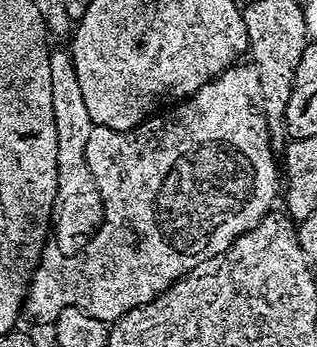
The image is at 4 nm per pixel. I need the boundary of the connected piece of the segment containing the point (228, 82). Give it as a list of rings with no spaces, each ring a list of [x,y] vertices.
[[[239,66],[225,69],[224,72],[217,73],[216,76],[208,80],[197,92],[179,101],[175,105],[173,112],[168,112],[165,116],[152,114],[145,119],[143,124],[137,128],[131,128],[125,132],[110,130],[106,126],[94,126],[90,130],[90,138],[86,138],[86,166],[90,166],[90,174],[96,183],[96,189],[100,195],[100,207],[102,209],[102,219],[99,221],[100,229],[92,236],[92,241],[81,250],[77,256],[68,256],[65,260],[56,261],[56,256],[52,250],[45,250],[40,255],[40,261],[34,265],[26,295],[24,297],[23,311],[28,312],[36,320],[55,321],[56,315],[64,308],[81,308],[86,314],[105,322],[115,322],[124,316],[131,308],[142,306],[150,302],[158,294],[162,294],[171,286],[175,280],[180,280],[186,274],[195,273],[203,269],[207,260],[215,261],[223,257],[230,245],[246,230],[250,230],[264,216],[269,215],[272,199],[277,199],[276,180],[278,184],[278,172],[276,176],[275,164],[272,162],[272,150],[268,146],[268,131],[270,126],[264,119],[259,107],[254,103],[254,92],[250,87],[250,80],[244,77],[244,72]]]

